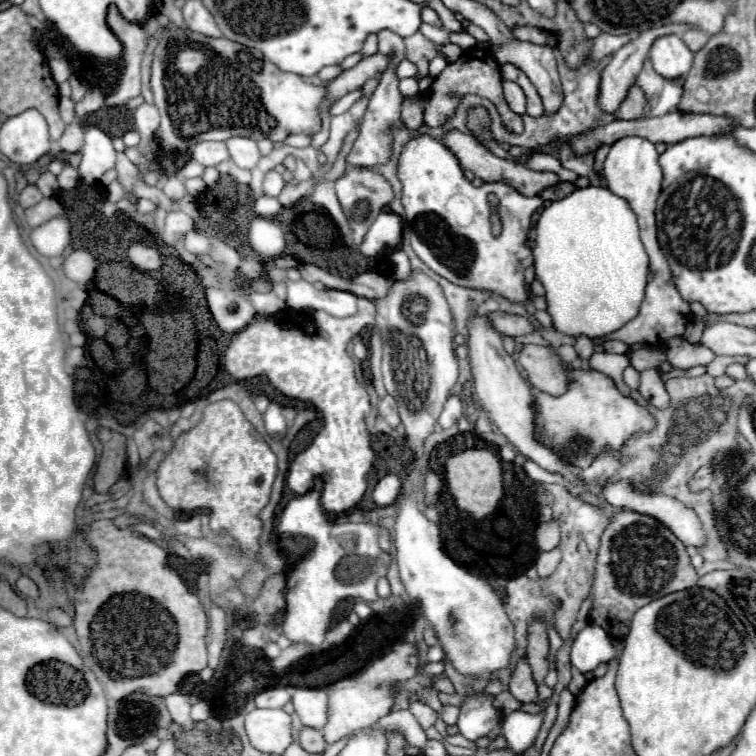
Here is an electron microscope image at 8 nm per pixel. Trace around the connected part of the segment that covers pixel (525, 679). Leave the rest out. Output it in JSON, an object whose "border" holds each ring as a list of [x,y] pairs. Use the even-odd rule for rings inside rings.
{"border":[[[520,661],[516,665],[516,671],[512,675],[508,691],[522,703],[534,703],[536,701],[536,683],[532,679],[532,671],[526,661]]]}

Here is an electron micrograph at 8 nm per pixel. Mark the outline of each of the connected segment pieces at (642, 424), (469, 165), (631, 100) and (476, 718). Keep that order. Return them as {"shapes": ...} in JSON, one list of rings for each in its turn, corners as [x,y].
{"shapes":[[[[570,371],[572,383],[568,391],[560,397],[550,397],[546,393],[536,395],[536,439],[554,447],[560,457],[570,461],[572,465],[586,469],[592,459],[604,451],[606,445],[612,449],[620,449],[632,433],[650,431],[654,427],[654,419],[640,407],[632,397],[620,395],[614,381],[598,371]]],[[[450,131],[446,137],[444,137],[444,145],[456,155],[456,159],[460,161],[462,169],[470,169],[476,177],[484,179],[486,183],[492,183],[492,181],[502,181],[502,183],[508,183],[512,185],[514,189],[518,189],[522,195],[538,195],[540,191],[548,189],[548,187],[554,187],[560,179],[556,173],[540,173],[540,171],[532,171],[520,163],[514,163],[514,161],[506,161],[506,159],[500,159],[496,157],[494,153],[490,153],[484,145],[480,145],[472,135],[468,133],[460,133],[460,131]]],[[[634,85],[628,93],[628,97],[624,99],[624,103],[620,105],[616,117],[618,119],[644,119],[650,111],[650,105],[646,103],[646,97],[642,95],[642,91]]],[[[474,695],[464,701],[460,707],[460,717],[458,717],[458,731],[470,739],[476,741],[478,737],[486,737],[496,725],[498,725],[498,713],[492,707],[492,697],[482,697]]]]}

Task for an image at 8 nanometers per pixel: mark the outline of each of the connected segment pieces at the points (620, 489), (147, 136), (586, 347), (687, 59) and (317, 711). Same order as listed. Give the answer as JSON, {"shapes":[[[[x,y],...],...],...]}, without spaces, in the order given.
{"shapes":[[[[608,481],[608,483],[604,483],[600,493],[602,493],[604,501],[610,503],[612,507],[616,507],[616,509],[626,509],[626,511],[634,511],[634,513],[654,517],[656,521],[666,525],[678,537],[678,541],[682,541],[686,547],[700,549],[700,547],[706,547],[706,543],[708,543],[708,533],[706,533],[700,517],[692,509],[682,505],[680,501],[674,501],[674,497],[668,497],[664,493],[640,491],[632,485],[632,481]]],[[[150,103],[138,105],[134,111],[134,125],[142,137],[142,145],[148,145],[160,125],[160,113],[158,113],[156,105],[150,105]]],[[[578,337],[578,339],[576,339],[574,349],[576,349],[576,353],[578,353],[578,357],[580,357],[580,359],[588,361],[588,359],[592,357],[592,353],[594,353],[592,339],[588,339],[588,337]]],[[[678,35],[658,37],[650,49],[654,71],[666,79],[678,79],[690,71],[694,53]]],[[[296,687],[292,695],[294,711],[302,725],[322,729],[326,725],[326,711],[328,711],[328,695],[318,689]]]]}

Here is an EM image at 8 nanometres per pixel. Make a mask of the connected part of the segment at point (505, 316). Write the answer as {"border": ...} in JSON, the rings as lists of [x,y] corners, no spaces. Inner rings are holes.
{"border":[[[496,311],[496,313],[490,313],[486,315],[490,325],[502,333],[502,335],[510,335],[510,337],[518,337],[518,335],[526,335],[530,331],[534,331],[532,323],[524,317],[518,317],[518,315],[510,315],[510,313],[502,313],[502,311]]]}

